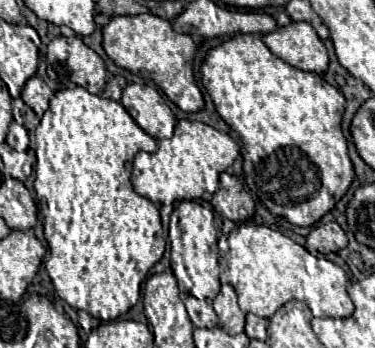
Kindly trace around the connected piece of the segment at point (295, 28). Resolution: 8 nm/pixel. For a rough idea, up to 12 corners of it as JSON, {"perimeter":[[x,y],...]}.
{"perimeter":[[307,22],[263,36],[273,54],[299,70],[323,74],[325,44]]}

